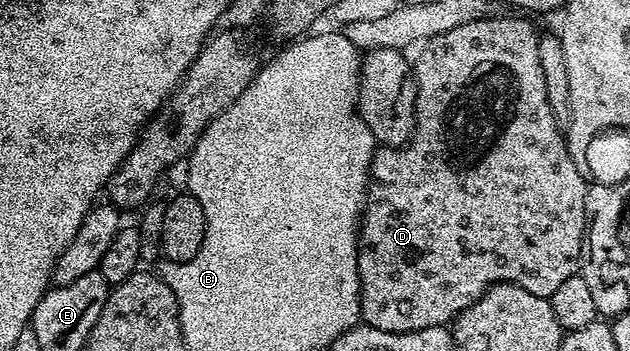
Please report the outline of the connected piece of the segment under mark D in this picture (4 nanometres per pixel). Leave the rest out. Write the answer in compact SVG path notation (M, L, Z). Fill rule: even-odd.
M503 16L461 23L461 27L453 27L453 31L432 37L418 50L419 58L413 61L415 129L406 145L376 148L371 159L369 188L359 223L359 311L366 324L381 331L408 333L425 331L425 327L450 326L459 314L477 303L487 289L501 281L511 281L517 287L525 287L525 291L533 295L550 299L553 291L557 291L565 279L580 272L585 257L588 223L585 195L589 181L581 175L581 171L577 171L577 163L573 163L567 150L564 130L550 109L545 78L538 58L540 34L535 33L529 22L522 21L519 17Z

